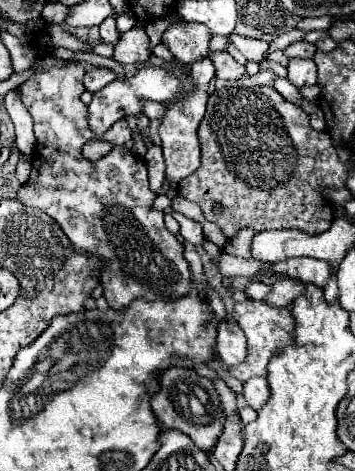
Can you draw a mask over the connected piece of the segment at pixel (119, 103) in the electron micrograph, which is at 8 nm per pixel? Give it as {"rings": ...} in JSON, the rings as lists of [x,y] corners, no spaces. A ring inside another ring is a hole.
{"rings":[[[146,67],[140,69],[134,77],[126,79],[126,81],[112,81],[110,85],[106,85],[104,89],[94,93],[92,103],[88,105],[88,125],[94,133],[102,135],[106,133],[116,121],[124,119],[126,115],[136,115],[142,111],[142,99],[152,99],[156,103],[168,103],[174,101],[176,97],[180,97],[180,93],[184,93],[184,87],[180,83],[180,75],[176,71],[166,71],[164,67]]]}

